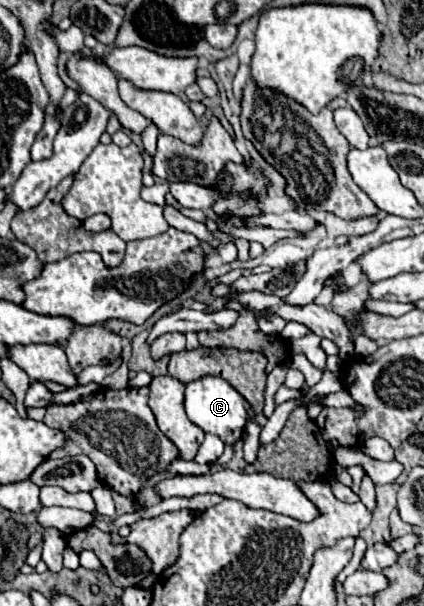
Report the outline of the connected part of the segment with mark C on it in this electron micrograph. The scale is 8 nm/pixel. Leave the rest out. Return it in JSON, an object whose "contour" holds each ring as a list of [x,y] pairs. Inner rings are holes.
{"contour":[[[204,376],[198,382],[186,384],[186,414],[196,426],[218,436],[226,446],[234,446],[242,438],[248,420],[244,398],[226,380],[214,376]]]}

